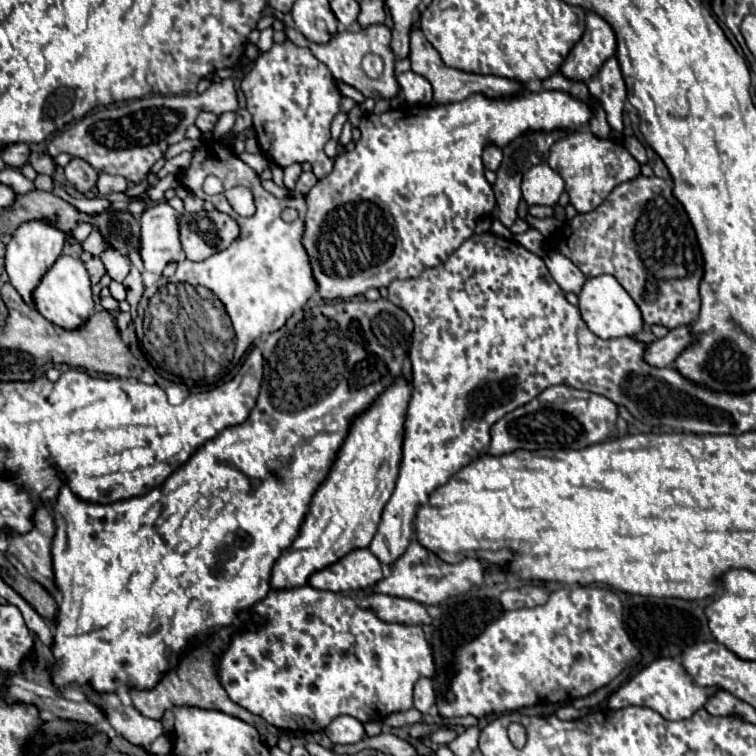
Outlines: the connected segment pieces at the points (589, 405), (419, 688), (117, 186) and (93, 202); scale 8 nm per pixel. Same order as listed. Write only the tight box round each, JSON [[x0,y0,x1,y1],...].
[[489,385,617,455],[415,677,435,713],[97,173,127,195],[55,185,111,214]]

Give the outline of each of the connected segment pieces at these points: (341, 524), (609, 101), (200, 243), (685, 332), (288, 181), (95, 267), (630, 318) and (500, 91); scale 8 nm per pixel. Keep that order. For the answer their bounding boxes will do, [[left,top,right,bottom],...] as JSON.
[[273,377,411,589],[587,57,627,131],[179,211,239,261],[643,327,693,367],[285,163,301,189],[87,257,105,283],[579,275,643,339],[411,29,525,105]]

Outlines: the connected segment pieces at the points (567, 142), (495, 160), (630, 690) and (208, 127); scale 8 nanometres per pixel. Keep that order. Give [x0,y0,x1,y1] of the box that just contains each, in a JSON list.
[[547,127,641,213],[483,145,501,171],[607,659,719,721],[195,113,219,133]]

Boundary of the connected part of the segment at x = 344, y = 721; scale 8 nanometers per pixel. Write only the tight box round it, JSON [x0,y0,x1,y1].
[325,715,365,745]

